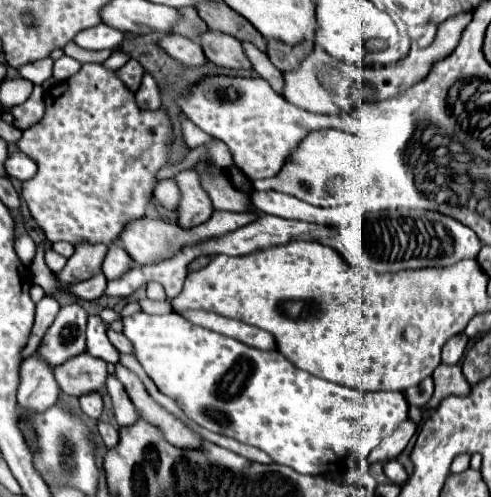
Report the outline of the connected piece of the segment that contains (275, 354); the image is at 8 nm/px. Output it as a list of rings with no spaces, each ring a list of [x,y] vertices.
[[[135,313],[125,317],[123,335],[131,341],[133,355],[157,389],[171,397],[191,421],[213,433],[253,445],[271,455],[275,463],[287,465],[303,475],[343,475],[351,465],[357,467],[361,455],[367,455],[381,439],[389,437],[397,425],[407,419],[409,405],[405,403],[405,391],[365,391],[319,379],[297,369],[275,349],[261,351],[243,345],[237,339],[197,327],[177,313]]]

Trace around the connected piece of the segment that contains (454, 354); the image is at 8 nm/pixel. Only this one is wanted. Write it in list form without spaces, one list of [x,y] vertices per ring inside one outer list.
[[[459,335],[451,337],[451,339],[443,345],[441,357],[443,357],[443,363],[449,363],[449,365],[459,363],[459,359],[463,357],[463,353],[459,353]]]

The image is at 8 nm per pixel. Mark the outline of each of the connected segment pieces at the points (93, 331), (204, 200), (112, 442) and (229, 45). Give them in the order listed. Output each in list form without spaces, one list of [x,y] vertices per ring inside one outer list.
[[[91,315],[87,323],[87,353],[91,357],[103,359],[105,363],[115,365],[117,363],[117,349],[105,339],[105,323],[99,319],[99,315]]]
[[[185,169],[175,173],[173,179],[181,191],[181,201],[177,205],[179,226],[189,229],[205,223],[215,209],[207,191],[201,187],[199,175],[193,169]]]
[[[99,421],[99,435],[101,435],[107,451],[113,449],[113,447],[117,447],[117,443],[119,443],[119,431],[115,427],[111,427],[109,423]]]
[[[205,31],[199,35],[199,45],[205,57],[219,67],[231,67],[231,69],[251,67],[251,63],[245,59],[245,53],[241,51],[241,43],[231,35],[219,31]]]

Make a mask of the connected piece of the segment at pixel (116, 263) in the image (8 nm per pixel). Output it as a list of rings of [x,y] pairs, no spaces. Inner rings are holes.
[[[109,245],[103,265],[101,265],[101,271],[107,279],[115,279],[115,277],[127,273],[131,269],[131,265],[133,265],[133,259],[129,259],[129,255],[125,255],[125,251],[121,247]]]

